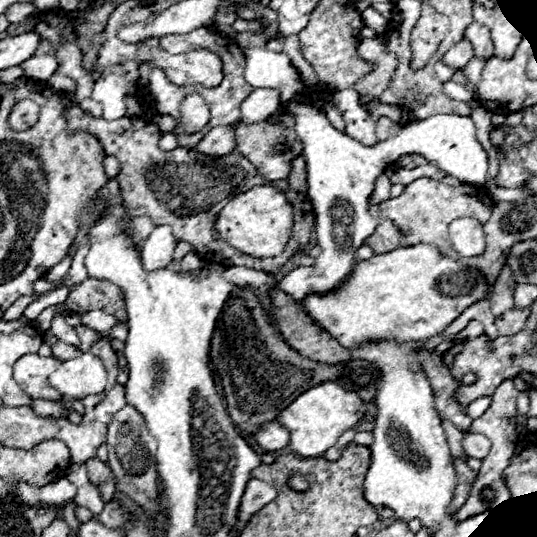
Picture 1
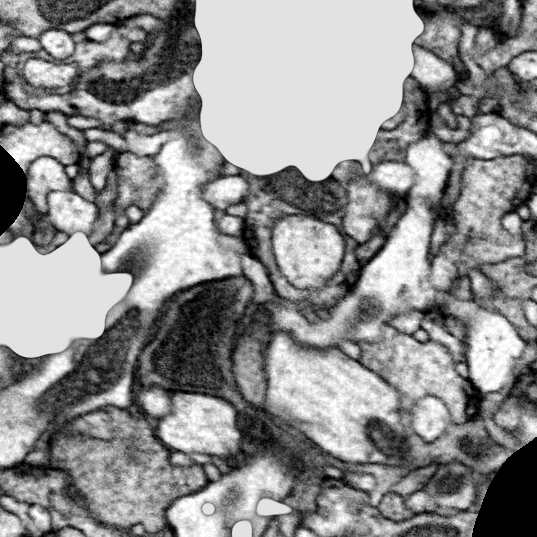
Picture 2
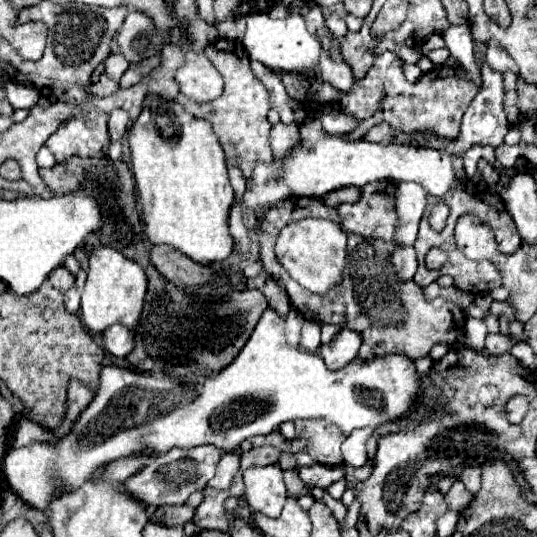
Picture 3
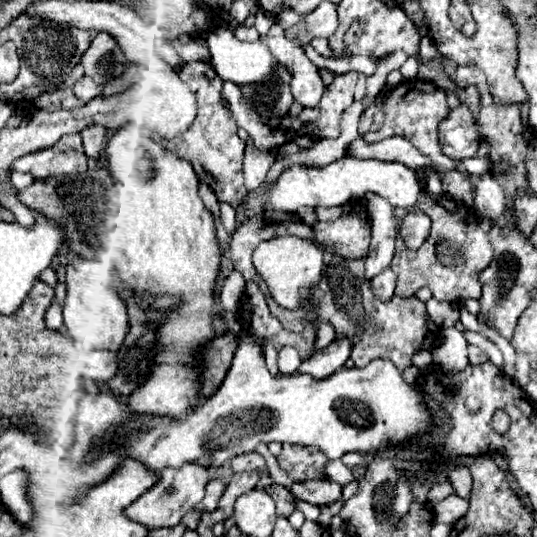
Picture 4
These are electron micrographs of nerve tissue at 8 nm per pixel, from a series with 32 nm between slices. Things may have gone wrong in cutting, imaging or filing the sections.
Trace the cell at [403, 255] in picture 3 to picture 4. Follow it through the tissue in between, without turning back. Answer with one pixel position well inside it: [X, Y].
[382, 285]

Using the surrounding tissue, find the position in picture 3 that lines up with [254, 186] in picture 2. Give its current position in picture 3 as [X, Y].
[355, 326]

